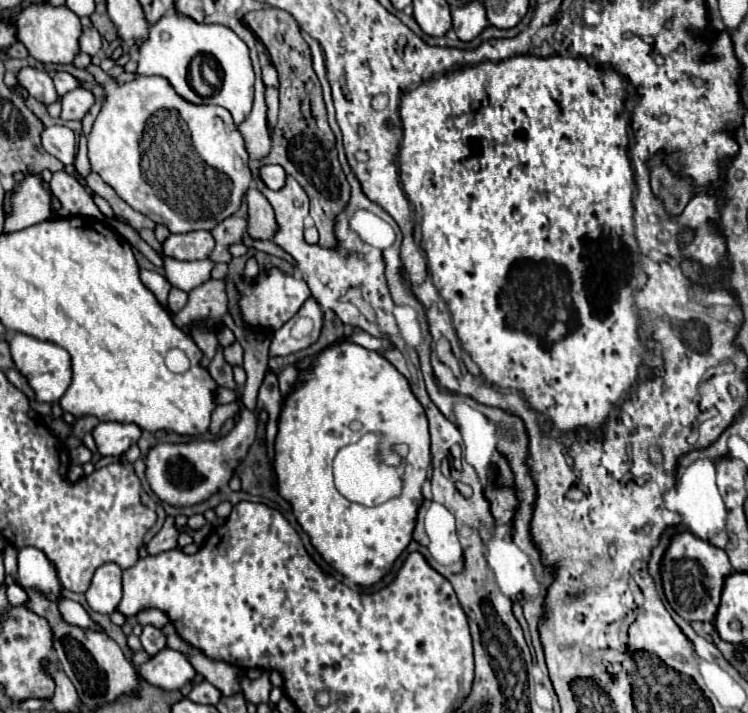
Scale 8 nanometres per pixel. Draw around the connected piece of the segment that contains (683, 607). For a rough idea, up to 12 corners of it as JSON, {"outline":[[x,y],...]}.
{"outline":[[692,532],[672,536],[662,588],[686,620],[712,622],[728,556]]}

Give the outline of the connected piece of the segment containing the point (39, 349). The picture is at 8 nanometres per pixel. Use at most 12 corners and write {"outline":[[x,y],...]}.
{"outline":[[14,334],[14,364],[34,400],[56,404],[72,382],[70,354]]}

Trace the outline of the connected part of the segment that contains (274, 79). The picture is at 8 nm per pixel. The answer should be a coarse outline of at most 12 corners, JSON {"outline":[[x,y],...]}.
{"outline":[[274,64],[262,68],[262,80],[266,86],[278,88],[278,72]]}

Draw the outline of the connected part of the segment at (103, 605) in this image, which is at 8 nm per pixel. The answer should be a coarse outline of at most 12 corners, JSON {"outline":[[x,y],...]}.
{"outline":[[96,570],[86,592],[94,612],[112,614],[122,600],[122,570]]}

